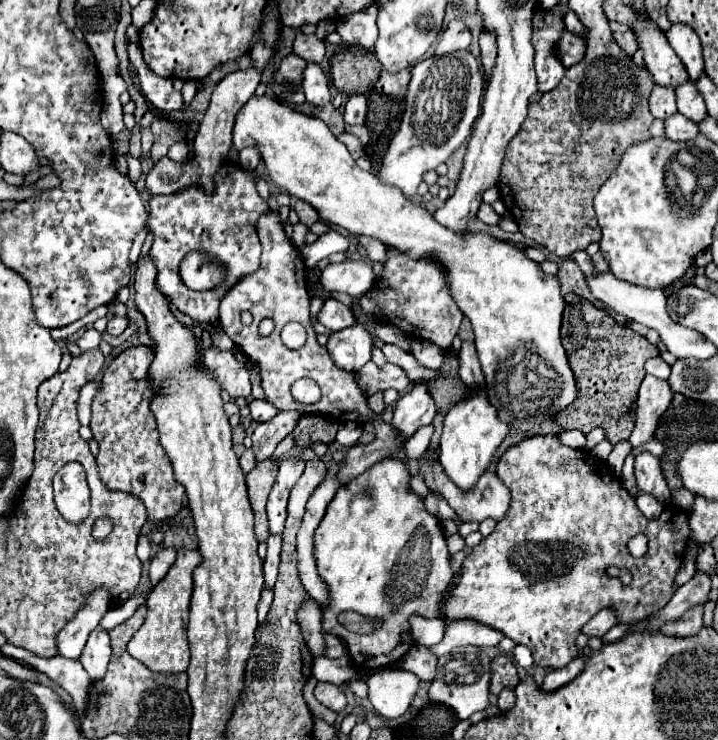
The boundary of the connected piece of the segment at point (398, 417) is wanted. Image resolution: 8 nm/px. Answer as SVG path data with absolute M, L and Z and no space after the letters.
M415 382L413 390L397 400L393 412L393 426L399 428L403 436L413 436L423 424L431 424L437 414L435 400L429 394L427 382Z

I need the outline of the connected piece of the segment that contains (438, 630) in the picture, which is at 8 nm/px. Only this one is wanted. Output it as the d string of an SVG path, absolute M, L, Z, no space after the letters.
M413 614L409 618L409 624L411 624L411 636L417 644L433 646L443 640L443 634L445 634L443 618L429 620L429 618L421 618L419 614Z

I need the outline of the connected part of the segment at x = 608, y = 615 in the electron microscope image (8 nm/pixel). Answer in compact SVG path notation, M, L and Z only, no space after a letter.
M603 608L599 614L595 614L595 618L591 618L591 622L587 622L587 628L583 628L583 634L593 636L603 636L605 632L609 632L613 626L617 624L617 614L611 608Z

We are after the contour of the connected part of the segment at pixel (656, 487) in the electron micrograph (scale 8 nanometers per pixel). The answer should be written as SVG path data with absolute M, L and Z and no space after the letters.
M641 452L635 456L635 478L637 478L637 490L645 494L653 494L659 502L667 502L671 492L667 486L667 480L663 476L663 470L659 466L659 458L655 458L649 452Z

